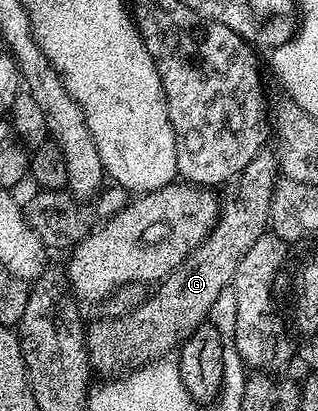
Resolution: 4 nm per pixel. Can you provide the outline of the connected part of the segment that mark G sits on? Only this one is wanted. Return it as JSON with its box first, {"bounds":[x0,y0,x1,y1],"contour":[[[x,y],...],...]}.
{"bounds":[86,151,280,379],"contour":[[[263,151],[255,155],[252,163],[244,167],[231,181],[227,181],[220,193],[218,218],[212,231],[190,252],[180,264],[149,294],[145,303],[122,318],[99,319],[89,322],[86,331],[86,355],[90,359],[90,368],[95,374],[103,373],[103,378],[110,379],[115,375],[125,374],[139,365],[147,365],[167,356],[170,348],[177,346],[193,329],[197,329],[209,318],[212,305],[221,293],[231,288],[236,267],[240,259],[267,232],[270,224],[270,203],[274,185],[280,179],[278,158],[273,152]]]}

